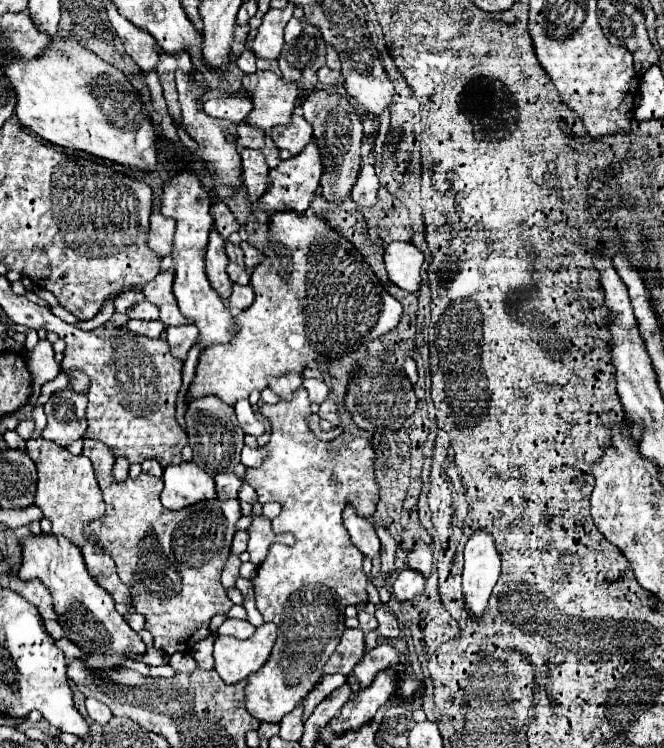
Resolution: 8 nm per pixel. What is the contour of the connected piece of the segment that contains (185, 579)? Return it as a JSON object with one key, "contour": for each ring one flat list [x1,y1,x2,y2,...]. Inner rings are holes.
{"contour":[[83,440,83,454,93,462,95,476,99,480,103,500,105,500,105,516,101,520,93,520,85,526,85,536,97,536,99,544,109,550,111,558,117,564,117,574,123,584,131,590,131,604,139,614,147,618,145,630,151,632,155,640,155,648,161,650,167,658,175,652,189,652,199,640,209,638,209,620,215,614,227,614,233,602,227,598,225,588,221,584,221,570,231,552,231,540,235,534,235,522,241,518,237,500,203,500,195,506,183,508,179,512,163,508,159,494,161,482,155,476,139,474,137,478,127,478,117,482,113,478,115,456,105,448,105,444,97,440]]}

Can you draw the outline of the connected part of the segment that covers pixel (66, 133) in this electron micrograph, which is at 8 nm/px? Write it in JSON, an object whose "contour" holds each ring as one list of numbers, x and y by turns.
{"contour":[[61,36,37,60,13,58,5,68,17,92,17,118,45,142,69,150,83,150,91,156,153,172,157,166,155,132,139,92,117,68,87,52,75,40]]}

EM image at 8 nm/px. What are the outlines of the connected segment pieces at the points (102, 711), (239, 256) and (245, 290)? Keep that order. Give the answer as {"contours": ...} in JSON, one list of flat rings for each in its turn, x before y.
{"contours":[[[87,698,87,712,89,712,89,716,97,722,97,724,107,724,109,720,111,720,111,710,105,706,105,704,101,704,99,700,95,700,95,698]],[[225,240,225,250,227,250,227,256,229,256,231,262,237,262,239,266,245,266,243,264,243,250,239,246,235,246,229,240]],[[235,284,233,286,233,294,229,298,229,306,231,308,239,308,239,310,245,310,253,304,253,288,251,286,241,286,241,284]]]}

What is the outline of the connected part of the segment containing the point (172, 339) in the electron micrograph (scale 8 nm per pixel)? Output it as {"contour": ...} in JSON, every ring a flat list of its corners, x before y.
{"contour":[[193,324,169,326,167,328,167,342,171,346,171,354,185,362,189,348,197,342,197,328]]}

